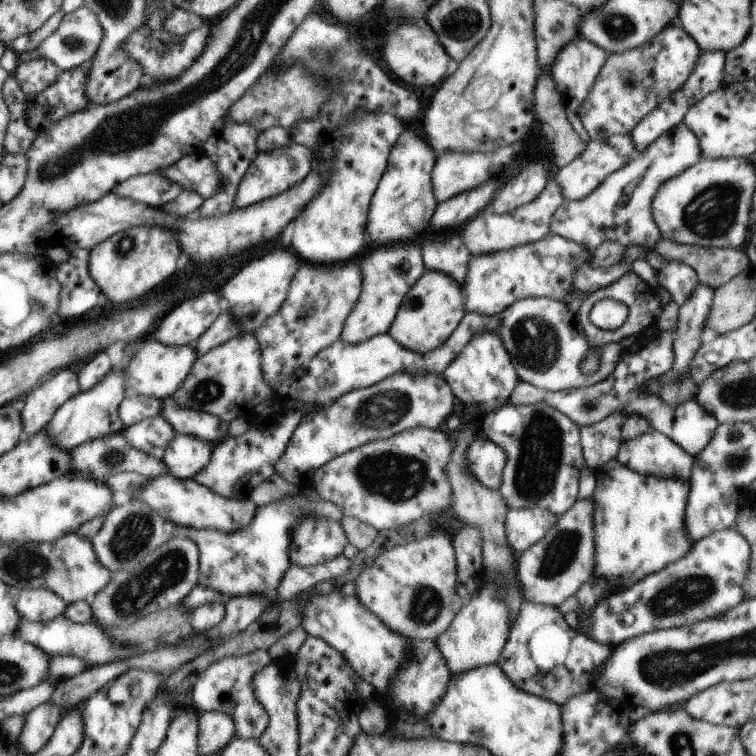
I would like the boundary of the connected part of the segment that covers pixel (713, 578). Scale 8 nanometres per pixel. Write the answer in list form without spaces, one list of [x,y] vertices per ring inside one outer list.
[[[733,527],[709,534],[695,542],[677,562],[635,582],[635,586],[631,584],[623,594],[597,602],[589,614],[579,612],[577,632],[595,638],[599,644],[615,646],[643,632],[689,627],[723,616],[746,599],[743,582],[750,573],[751,552],[753,548]]]

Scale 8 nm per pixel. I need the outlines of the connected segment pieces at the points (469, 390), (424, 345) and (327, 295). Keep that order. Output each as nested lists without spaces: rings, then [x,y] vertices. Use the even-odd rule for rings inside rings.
[[[487,330],[477,332],[441,372],[441,376],[456,401],[465,406],[475,404],[481,412],[487,413],[508,409],[511,390],[514,390],[519,382],[502,339],[495,332]]]
[[[425,270],[403,296],[386,334],[406,350],[418,354],[430,353],[450,338],[463,318],[463,296],[459,292],[459,284],[443,272]]]
[[[351,262],[343,266],[303,264],[295,270],[279,310],[253,332],[254,338],[259,338],[258,346],[263,346],[262,376],[267,378],[267,386],[274,389],[287,376],[295,374],[295,370],[305,366],[319,350],[340,338],[361,287],[362,271]]]

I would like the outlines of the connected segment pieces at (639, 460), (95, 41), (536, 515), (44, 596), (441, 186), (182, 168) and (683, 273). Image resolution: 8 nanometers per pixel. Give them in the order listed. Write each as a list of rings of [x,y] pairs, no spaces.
[[[653,430],[631,440],[623,440],[617,446],[614,460],[641,475],[657,478],[679,476],[679,480],[689,479],[693,464],[693,457],[687,456],[666,435]]]
[[[81,6],[75,12],[67,13],[59,29],[49,39],[45,40],[37,50],[31,50],[27,54],[21,54],[18,58],[22,62],[29,62],[35,58],[51,60],[61,71],[73,70],[79,66],[89,66],[97,57],[101,42],[103,41],[103,28],[95,10],[89,6]]]
[[[537,507],[509,509],[503,522],[505,538],[515,555],[536,545],[555,525],[557,516]]]
[[[49,588],[23,589],[17,600],[21,618],[33,623],[47,624],[65,615],[67,602]]]
[[[517,142],[517,144],[511,144],[511,146],[505,146],[505,148],[499,148],[499,150],[495,150],[495,152],[467,152],[467,154],[459,154],[459,152],[455,152],[455,154],[447,154],[447,156],[443,156],[443,158],[437,158],[437,162],[439,162],[439,166],[435,166],[435,200],[437,202],[444,202],[449,200],[449,198],[454,198],[459,194],[459,192],[467,192],[467,190],[471,190],[471,188],[477,188],[477,186],[481,186],[483,182],[487,182],[487,180],[491,180],[493,176],[497,176],[505,166],[509,166],[511,164],[511,160],[515,160],[515,150],[513,148],[517,148],[517,154],[521,152],[521,148],[523,148],[523,142]]]
[[[199,151],[195,155],[184,155],[175,162],[175,165],[159,170],[157,174],[165,176],[169,182],[179,184],[183,191],[199,194],[202,200],[205,200],[207,196],[213,196],[221,184],[215,164]]]
[[[667,260],[667,264],[655,272],[659,288],[664,289],[677,306],[685,302],[699,284],[695,272],[685,263],[679,264],[675,260]]]

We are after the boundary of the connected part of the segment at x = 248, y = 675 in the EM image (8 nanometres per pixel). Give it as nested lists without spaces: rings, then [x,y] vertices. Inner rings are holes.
[[[253,650],[247,656],[227,656],[203,670],[202,675],[198,675],[191,686],[191,691],[187,698],[187,703],[196,711],[221,710],[231,716],[234,723],[234,737],[259,739],[259,736],[265,730],[268,722],[267,714],[263,706],[259,704],[251,680],[263,666],[270,662],[269,654],[265,650]]]

